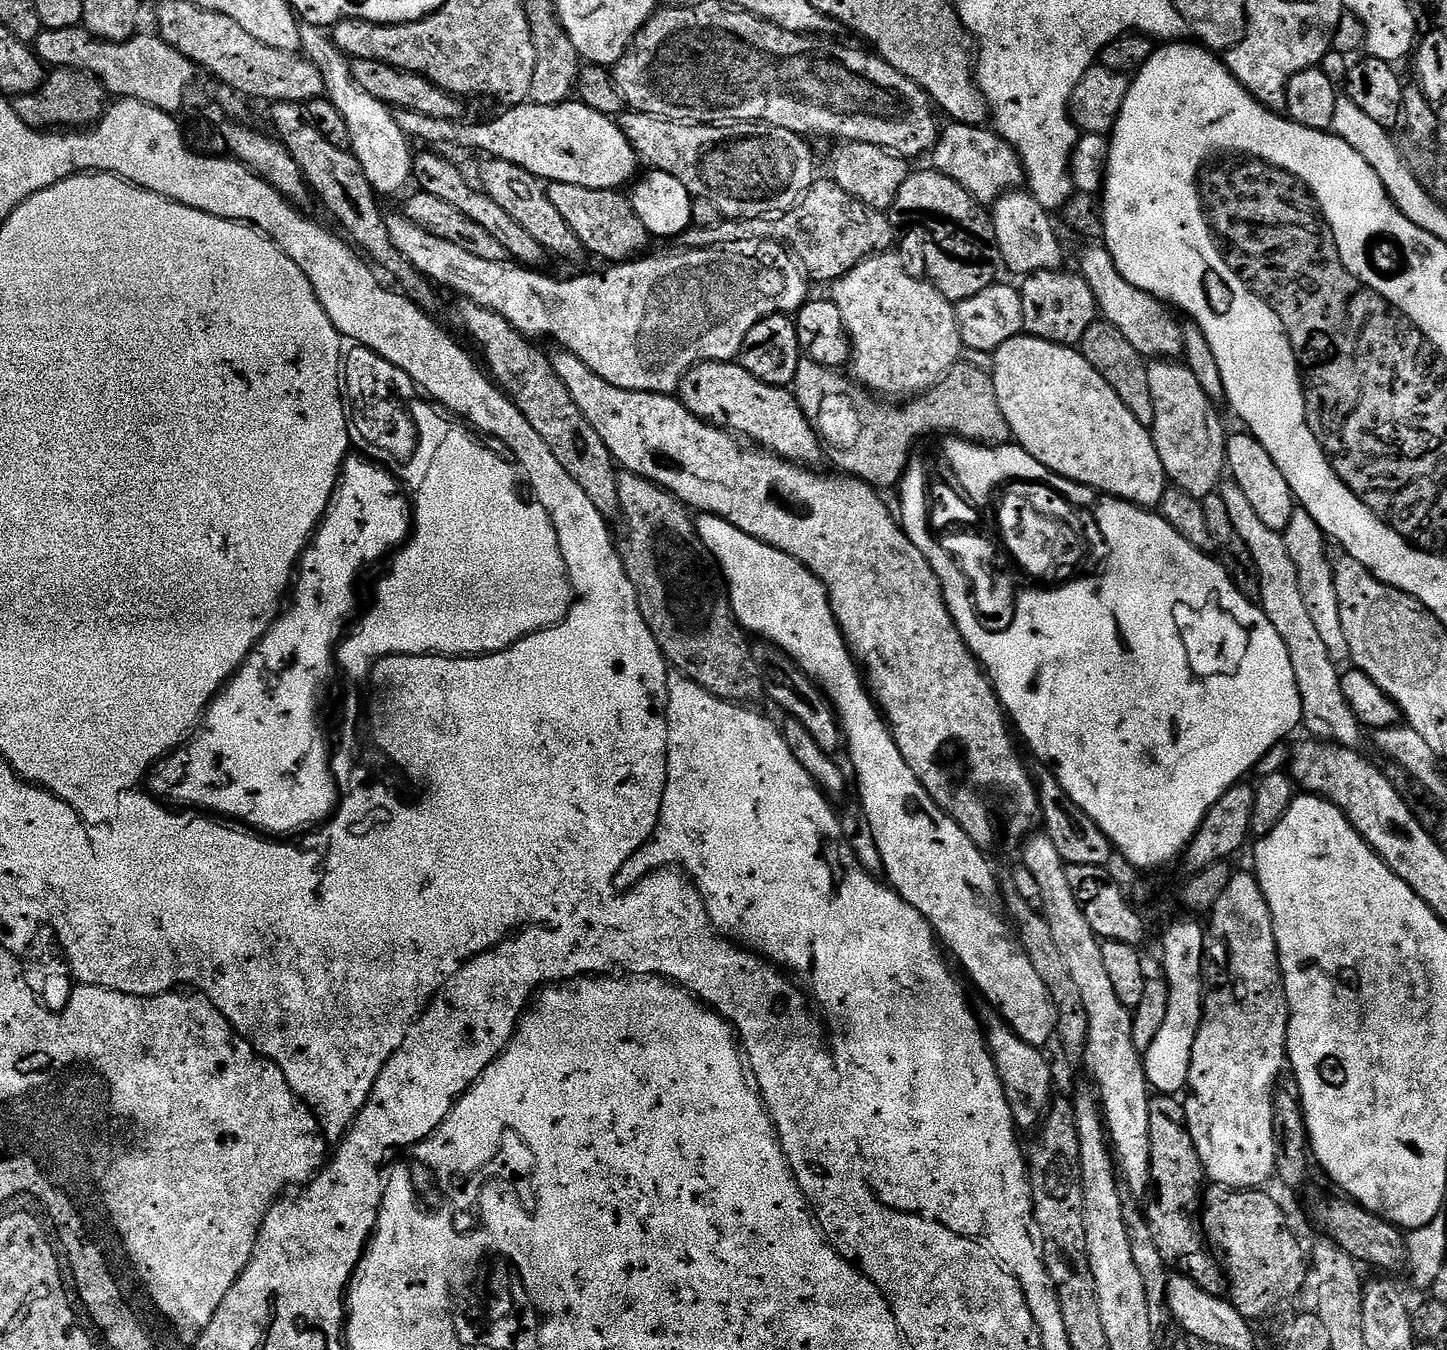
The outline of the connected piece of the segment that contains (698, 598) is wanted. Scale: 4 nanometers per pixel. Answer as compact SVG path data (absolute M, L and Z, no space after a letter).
M621 471L616 481L619 515L624 516L624 528L628 531L629 560L626 575L636 590L636 601L642 618L653 632L664 659L677 673L702 685L720 700L756 702L752 700L758 699L763 692L765 695L766 684L760 675L760 667L756 665L749 637L732 615L732 603L728 601L728 585L724 583L716 561L698 538L693 513L678 497L671 496L662 486L638 474Z

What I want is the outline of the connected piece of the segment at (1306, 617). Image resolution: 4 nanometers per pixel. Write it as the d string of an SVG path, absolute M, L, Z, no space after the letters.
M1235 482L1221 483L1218 491L1222 502L1226 502L1230 522L1234 530L1238 530L1238 538L1242 538L1252 559L1252 567L1260 578L1258 603L1270 618L1274 630L1278 630L1278 638L1286 642L1290 666L1294 666L1294 678L1298 682L1298 694L1302 698L1303 727L1308 727L1315 739L1341 744L1343 748L1356 748L1359 745L1362 723L1343 696L1341 669L1336 669L1339 668L1337 661L1330 658L1330 650L1326 650L1326 645L1310 618L1310 610L1306 610L1306 602L1302 602L1298 570L1290 558L1290 550L1283 535L1270 530L1266 522L1258 518L1258 510L1250 506L1246 494L1242 494Z

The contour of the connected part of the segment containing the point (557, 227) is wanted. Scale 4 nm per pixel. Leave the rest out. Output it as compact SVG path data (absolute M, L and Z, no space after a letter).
M493 158L486 160L488 161L480 168L479 187L482 191L494 198L494 202L498 202L498 206L502 206L502 210L506 210L506 214L510 214L510 218L518 222L518 226L523 226L544 247L545 253L552 255L553 252L564 260L578 259L582 255L580 240L566 220L558 214L557 207L548 197L547 187L522 166Z

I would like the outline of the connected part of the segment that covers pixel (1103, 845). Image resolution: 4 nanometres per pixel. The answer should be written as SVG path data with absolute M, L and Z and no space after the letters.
M1040 766L1037 769L1034 772L1034 779L1036 792L1040 795L1042 828L1044 824L1043 831L1050 838L1050 842L1054 842L1058 854L1062 854L1064 863L1067 865L1081 864L1082 866L1107 865L1108 859L1114 856L1114 849L1104 831L1061 790L1060 783L1056 780L1051 768Z

